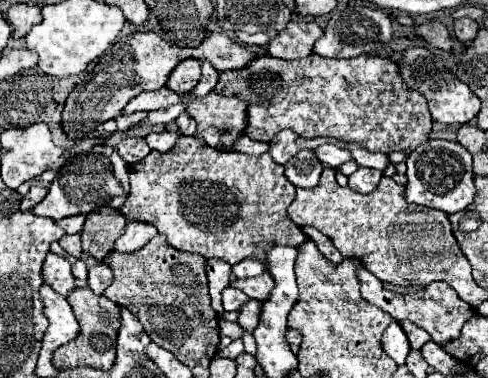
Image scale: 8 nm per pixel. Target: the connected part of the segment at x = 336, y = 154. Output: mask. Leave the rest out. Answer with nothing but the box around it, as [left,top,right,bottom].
[317,144,353,168]

